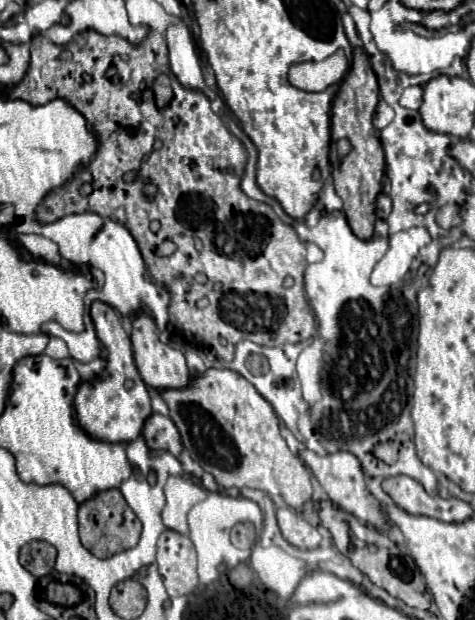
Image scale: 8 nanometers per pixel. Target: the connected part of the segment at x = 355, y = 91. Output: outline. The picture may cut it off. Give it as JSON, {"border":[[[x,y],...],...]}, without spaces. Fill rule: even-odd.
{"border":[[[356,50],[352,68],[350,68],[348,76],[344,78],[340,92],[334,98],[334,106],[332,106],[332,154],[330,154],[330,162],[332,162],[334,188],[336,188],[336,194],[344,202],[344,214],[348,218],[348,224],[350,224],[352,232],[362,240],[370,240],[374,236],[376,198],[382,192],[382,180],[384,180],[384,172],[386,172],[384,150],[382,150],[380,138],[378,138],[376,128],[374,128],[374,114],[378,108],[378,100],[380,100],[378,80],[376,80],[372,66],[370,66],[370,60],[366,54],[360,54]],[[340,138],[348,138],[354,146],[354,150],[344,158],[338,158],[338,154],[336,154],[336,142]]]}

